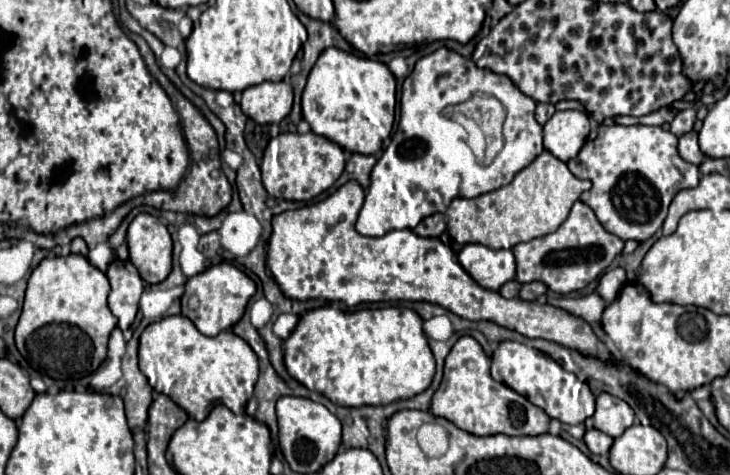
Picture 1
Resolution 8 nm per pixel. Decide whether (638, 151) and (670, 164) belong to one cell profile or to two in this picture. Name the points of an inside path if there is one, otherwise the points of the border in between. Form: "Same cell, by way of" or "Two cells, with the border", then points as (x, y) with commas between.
Same cell, by way of (654, 161)

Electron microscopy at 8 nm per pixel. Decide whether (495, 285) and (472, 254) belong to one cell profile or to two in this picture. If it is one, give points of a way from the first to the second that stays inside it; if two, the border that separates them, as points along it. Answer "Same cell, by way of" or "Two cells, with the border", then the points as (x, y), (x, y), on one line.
Same cell, by way of (494, 266), (482, 251)

